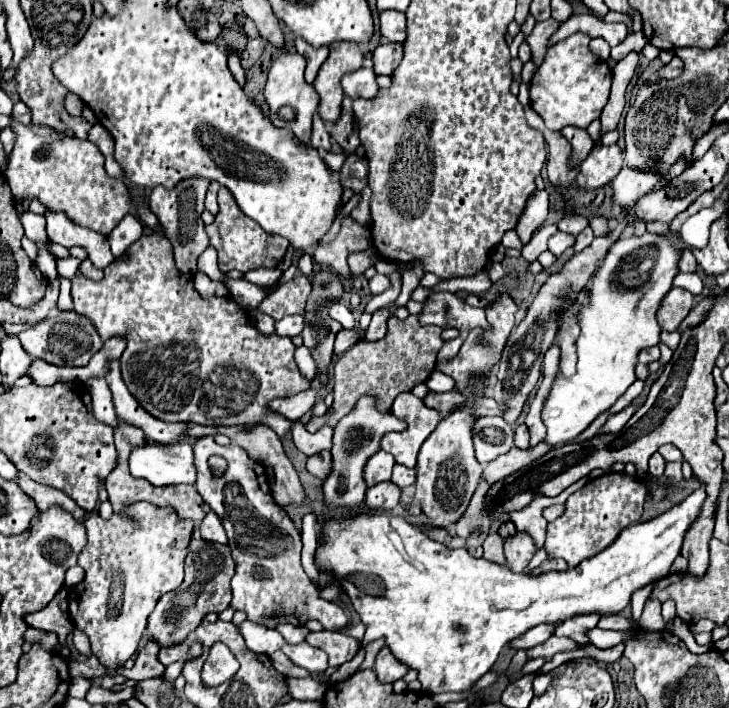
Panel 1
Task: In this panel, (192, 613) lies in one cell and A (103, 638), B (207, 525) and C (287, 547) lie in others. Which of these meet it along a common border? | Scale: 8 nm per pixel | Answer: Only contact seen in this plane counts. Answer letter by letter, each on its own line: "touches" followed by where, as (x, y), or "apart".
A: touches (170, 590)
B: touches (211, 541)
C: touches (233, 573)

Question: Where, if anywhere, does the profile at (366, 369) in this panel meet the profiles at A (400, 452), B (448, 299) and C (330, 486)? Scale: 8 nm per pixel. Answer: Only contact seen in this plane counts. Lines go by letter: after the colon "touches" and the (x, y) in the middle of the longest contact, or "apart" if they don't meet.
A: touches (396, 396)
B: touches (429, 324)
C: touches (356, 404)

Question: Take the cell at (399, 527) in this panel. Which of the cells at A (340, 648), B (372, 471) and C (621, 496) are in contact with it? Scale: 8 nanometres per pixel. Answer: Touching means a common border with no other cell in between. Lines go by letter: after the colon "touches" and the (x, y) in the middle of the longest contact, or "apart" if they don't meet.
A: touches (353, 656)
B: apart
C: touches (606, 546)

